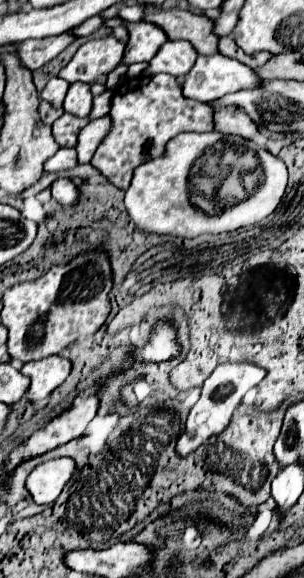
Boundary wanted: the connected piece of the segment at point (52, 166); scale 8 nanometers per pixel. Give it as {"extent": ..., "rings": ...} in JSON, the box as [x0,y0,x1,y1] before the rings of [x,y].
{"extent":[46,148,78,172],"rings":[[[60,148],[48,162],[46,162],[46,172],[60,172],[60,170],[70,170],[78,166],[78,154],[74,148]]]}

